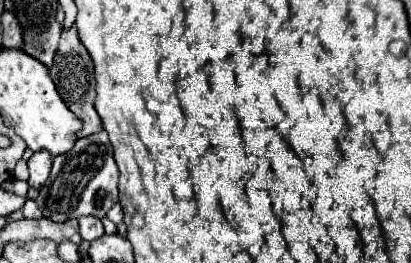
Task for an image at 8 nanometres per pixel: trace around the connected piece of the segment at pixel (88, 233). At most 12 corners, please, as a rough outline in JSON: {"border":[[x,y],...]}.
{"border":[[82,216],[80,236],[86,242],[104,234],[102,222],[94,216]]}

